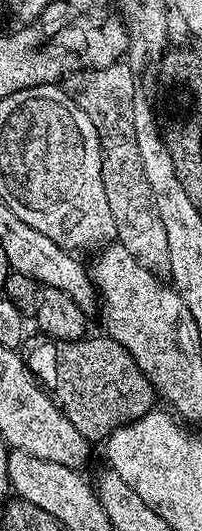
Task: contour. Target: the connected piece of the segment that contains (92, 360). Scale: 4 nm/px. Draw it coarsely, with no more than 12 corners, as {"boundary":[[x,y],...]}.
{"boundary":[[38,337],[26,366],[83,437],[156,407],[114,339]]}

